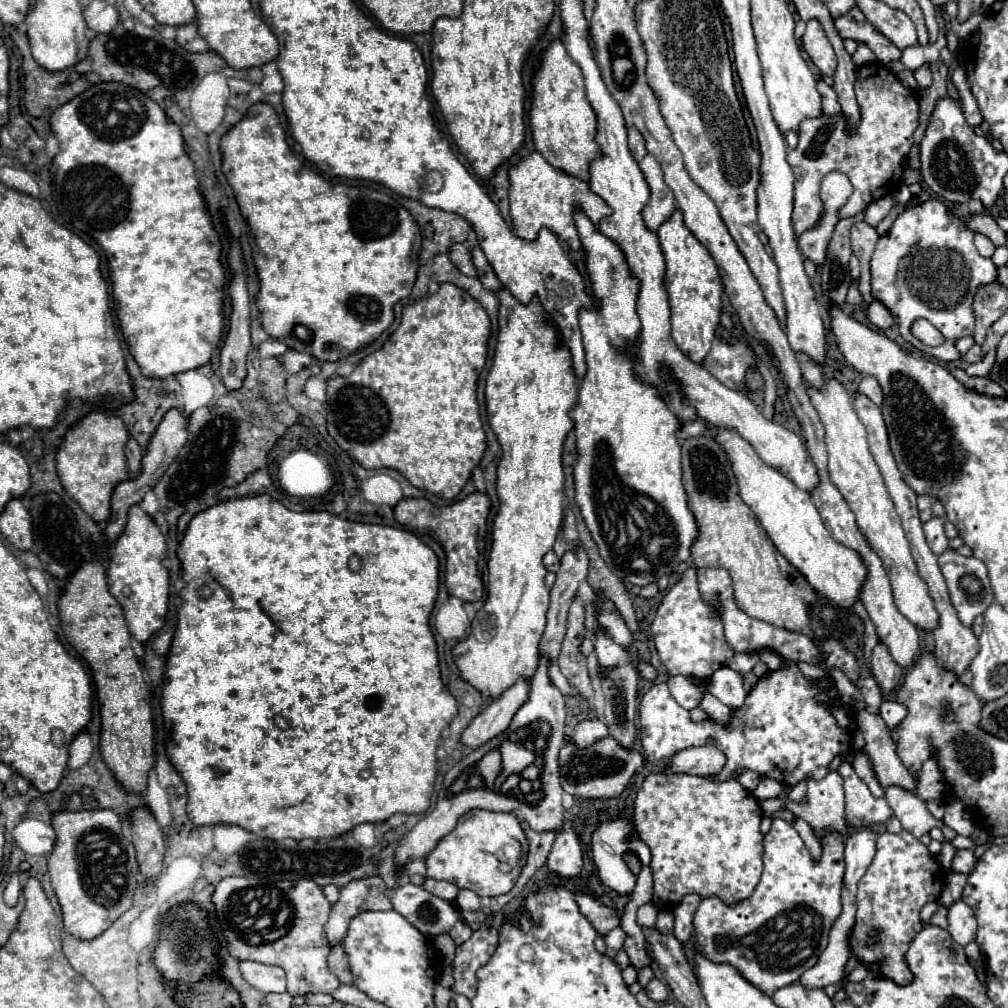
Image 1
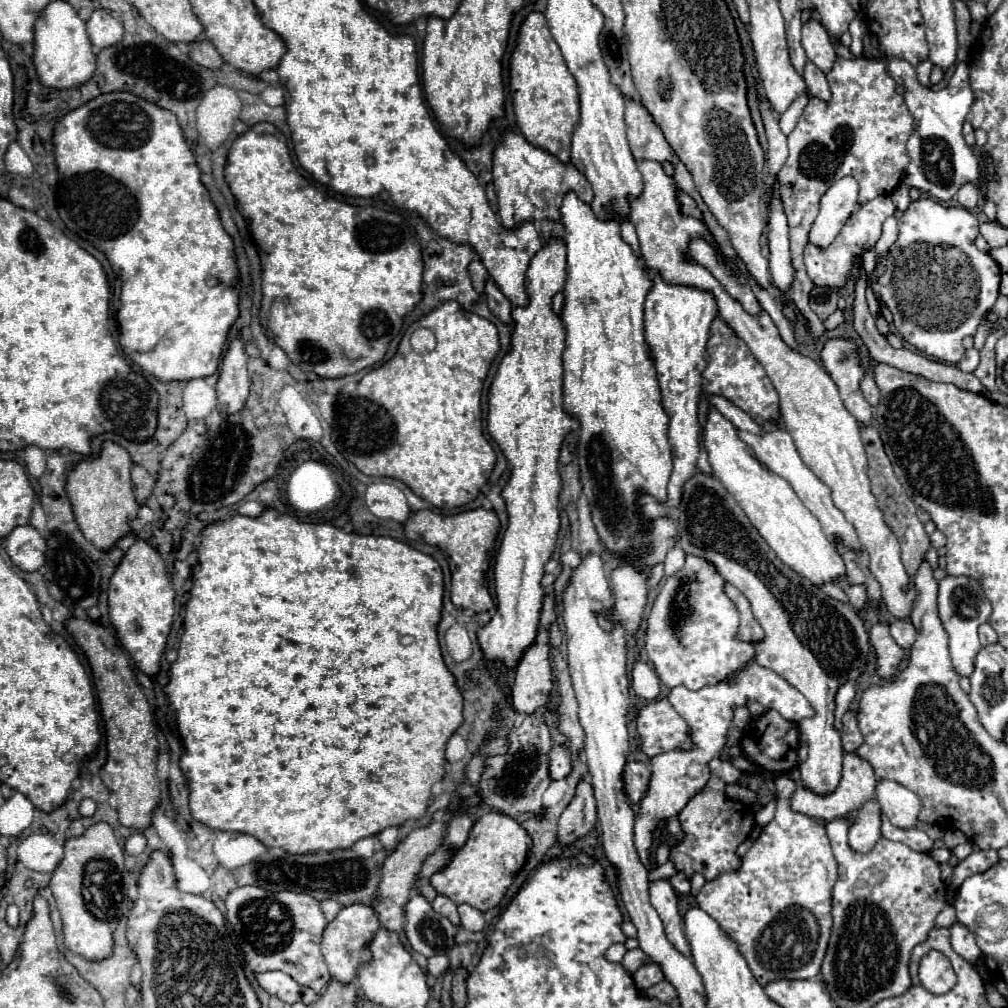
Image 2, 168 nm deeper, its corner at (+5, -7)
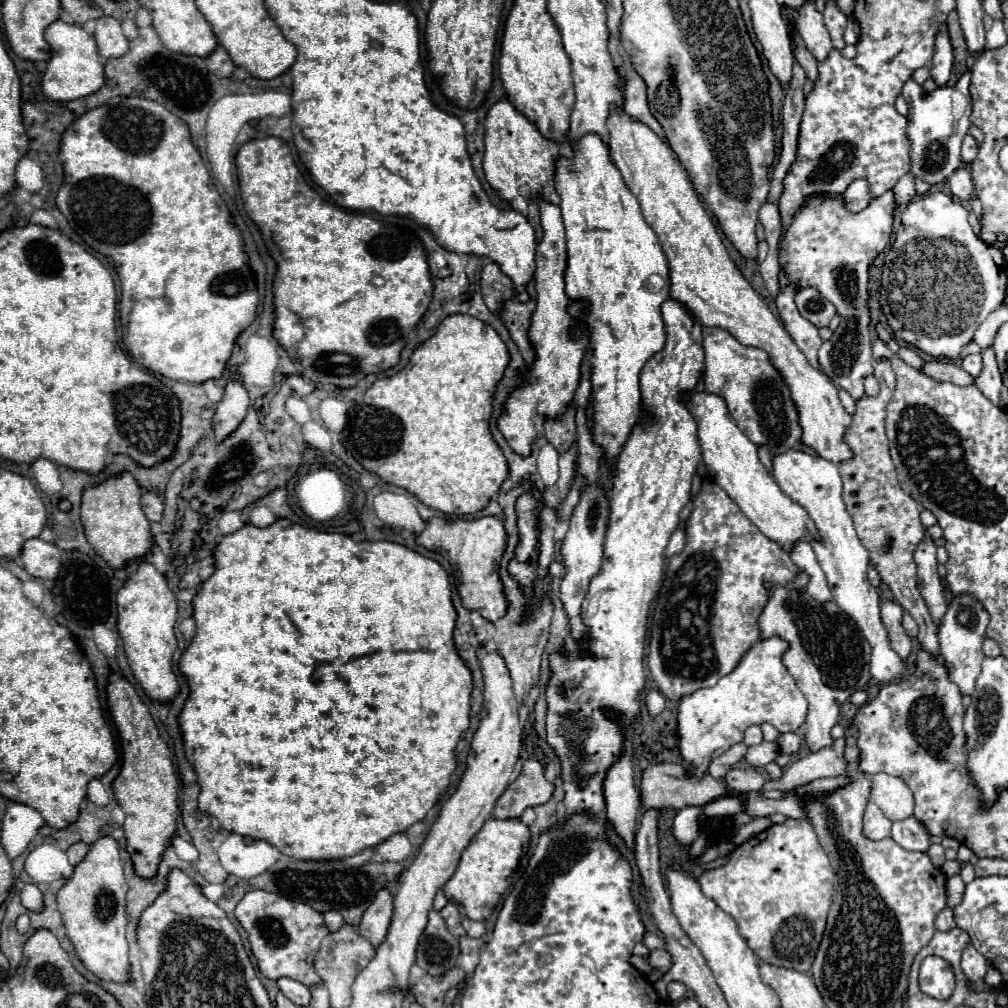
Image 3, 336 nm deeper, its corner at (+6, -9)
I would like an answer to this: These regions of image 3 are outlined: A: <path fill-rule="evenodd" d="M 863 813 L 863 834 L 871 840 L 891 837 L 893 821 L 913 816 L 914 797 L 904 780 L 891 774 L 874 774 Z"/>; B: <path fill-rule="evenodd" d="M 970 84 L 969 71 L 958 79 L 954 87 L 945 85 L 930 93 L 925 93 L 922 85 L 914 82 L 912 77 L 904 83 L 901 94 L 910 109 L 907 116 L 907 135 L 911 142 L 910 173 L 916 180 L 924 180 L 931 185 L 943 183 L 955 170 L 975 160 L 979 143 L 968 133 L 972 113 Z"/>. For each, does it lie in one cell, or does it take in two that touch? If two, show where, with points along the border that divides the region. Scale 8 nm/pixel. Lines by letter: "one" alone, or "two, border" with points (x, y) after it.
A: two, border (869, 801), (881, 811), (892, 821)
B: two, border (967, 132), (960, 143), (960, 157), (964, 165)

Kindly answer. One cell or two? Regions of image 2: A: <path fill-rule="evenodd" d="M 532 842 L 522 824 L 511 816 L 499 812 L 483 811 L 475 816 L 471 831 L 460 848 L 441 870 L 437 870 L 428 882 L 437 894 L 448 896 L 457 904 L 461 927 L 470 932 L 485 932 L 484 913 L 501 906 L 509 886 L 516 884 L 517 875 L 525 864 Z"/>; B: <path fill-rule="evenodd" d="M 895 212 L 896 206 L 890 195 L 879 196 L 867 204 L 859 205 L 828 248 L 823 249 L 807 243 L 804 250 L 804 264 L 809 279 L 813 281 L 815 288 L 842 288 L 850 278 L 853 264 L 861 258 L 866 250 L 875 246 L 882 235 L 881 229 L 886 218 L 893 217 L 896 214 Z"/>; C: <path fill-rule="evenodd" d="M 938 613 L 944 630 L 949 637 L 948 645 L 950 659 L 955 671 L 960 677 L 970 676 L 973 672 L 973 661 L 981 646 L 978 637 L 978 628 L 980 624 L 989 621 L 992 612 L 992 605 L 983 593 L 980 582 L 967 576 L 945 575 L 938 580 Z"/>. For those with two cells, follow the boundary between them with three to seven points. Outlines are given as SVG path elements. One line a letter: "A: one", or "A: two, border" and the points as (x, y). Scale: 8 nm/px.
A: two, border (458, 905), (463, 902), (469, 903), (483, 913)
B: one
C: one

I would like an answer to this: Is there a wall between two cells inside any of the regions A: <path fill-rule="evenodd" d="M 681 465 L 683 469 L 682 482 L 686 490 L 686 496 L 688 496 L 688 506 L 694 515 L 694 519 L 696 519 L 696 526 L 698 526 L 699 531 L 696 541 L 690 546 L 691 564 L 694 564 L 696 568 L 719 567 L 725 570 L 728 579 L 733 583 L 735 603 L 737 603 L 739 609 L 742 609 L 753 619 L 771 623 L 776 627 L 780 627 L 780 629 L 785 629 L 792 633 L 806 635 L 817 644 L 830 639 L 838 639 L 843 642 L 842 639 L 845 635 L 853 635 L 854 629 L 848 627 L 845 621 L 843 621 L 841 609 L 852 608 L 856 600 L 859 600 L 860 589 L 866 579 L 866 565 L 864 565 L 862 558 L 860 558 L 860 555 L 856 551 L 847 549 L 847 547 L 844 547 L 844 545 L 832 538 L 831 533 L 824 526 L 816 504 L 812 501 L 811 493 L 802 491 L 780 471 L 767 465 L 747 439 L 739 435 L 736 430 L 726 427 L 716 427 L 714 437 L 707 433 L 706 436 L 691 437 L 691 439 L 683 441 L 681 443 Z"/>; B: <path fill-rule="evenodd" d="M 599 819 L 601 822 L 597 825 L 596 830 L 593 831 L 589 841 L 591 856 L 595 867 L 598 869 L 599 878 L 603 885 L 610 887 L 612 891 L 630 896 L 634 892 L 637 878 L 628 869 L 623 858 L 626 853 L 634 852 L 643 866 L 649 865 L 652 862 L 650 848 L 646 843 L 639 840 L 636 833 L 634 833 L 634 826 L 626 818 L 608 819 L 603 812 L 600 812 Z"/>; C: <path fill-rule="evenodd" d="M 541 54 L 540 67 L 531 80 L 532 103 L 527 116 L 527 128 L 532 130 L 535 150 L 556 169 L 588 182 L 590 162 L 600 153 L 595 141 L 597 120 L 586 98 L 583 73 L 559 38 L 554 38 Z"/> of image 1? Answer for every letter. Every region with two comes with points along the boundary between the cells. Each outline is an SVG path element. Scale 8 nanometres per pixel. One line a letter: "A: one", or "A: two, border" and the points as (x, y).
A: two, border (713, 437), (729, 461), (739, 497), (753, 511), (775, 548), (818, 593), (841, 608)
B: one
C: one

